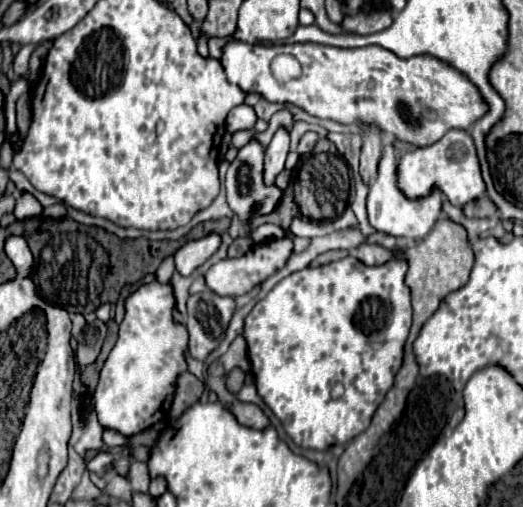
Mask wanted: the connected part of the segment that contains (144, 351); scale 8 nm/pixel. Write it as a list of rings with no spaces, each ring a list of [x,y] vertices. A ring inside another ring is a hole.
[[[157,279],[139,285],[127,295],[119,337],[101,369],[101,379],[93,393],[101,427],[131,437],[163,419],[171,405],[171,397],[175,395],[177,377],[187,371],[187,329],[185,325],[175,323],[173,307],[173,285],[159,283]]]

